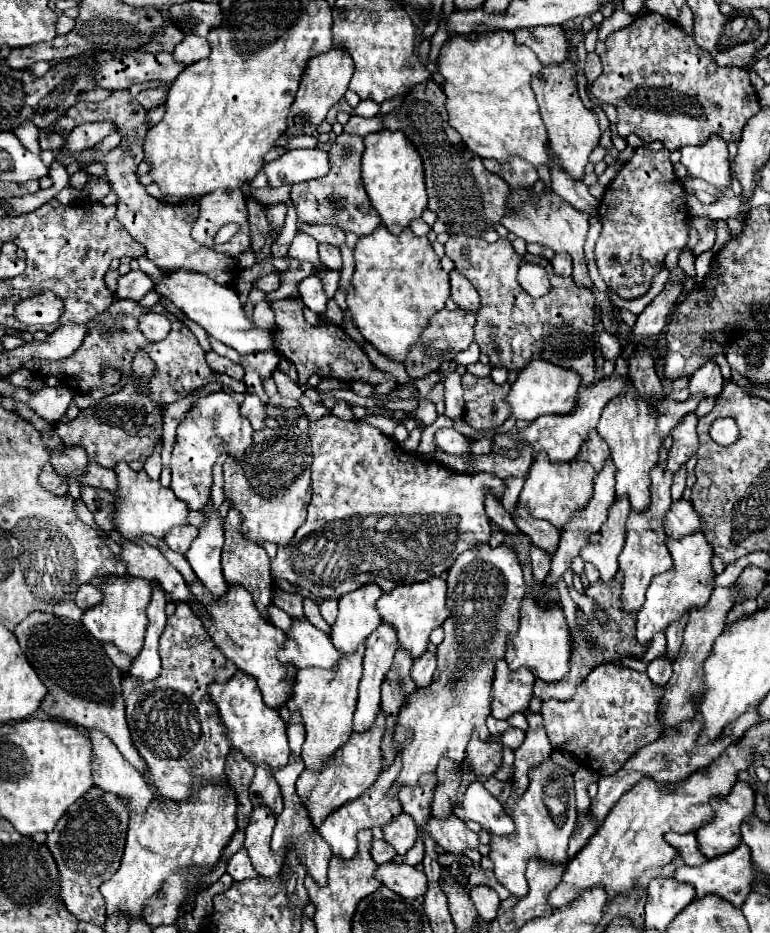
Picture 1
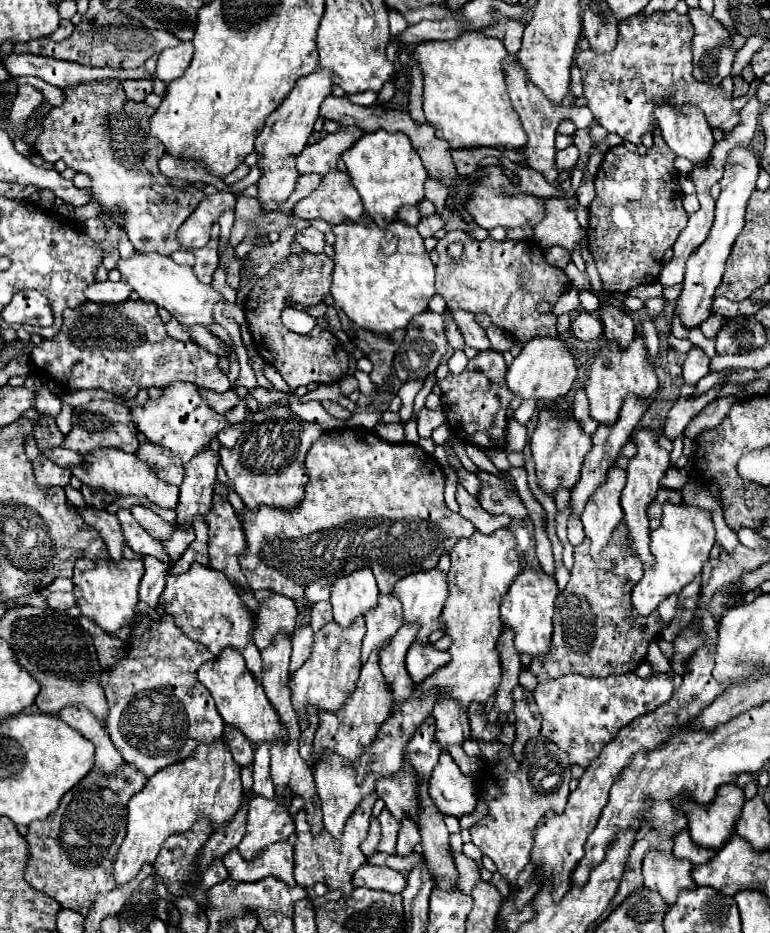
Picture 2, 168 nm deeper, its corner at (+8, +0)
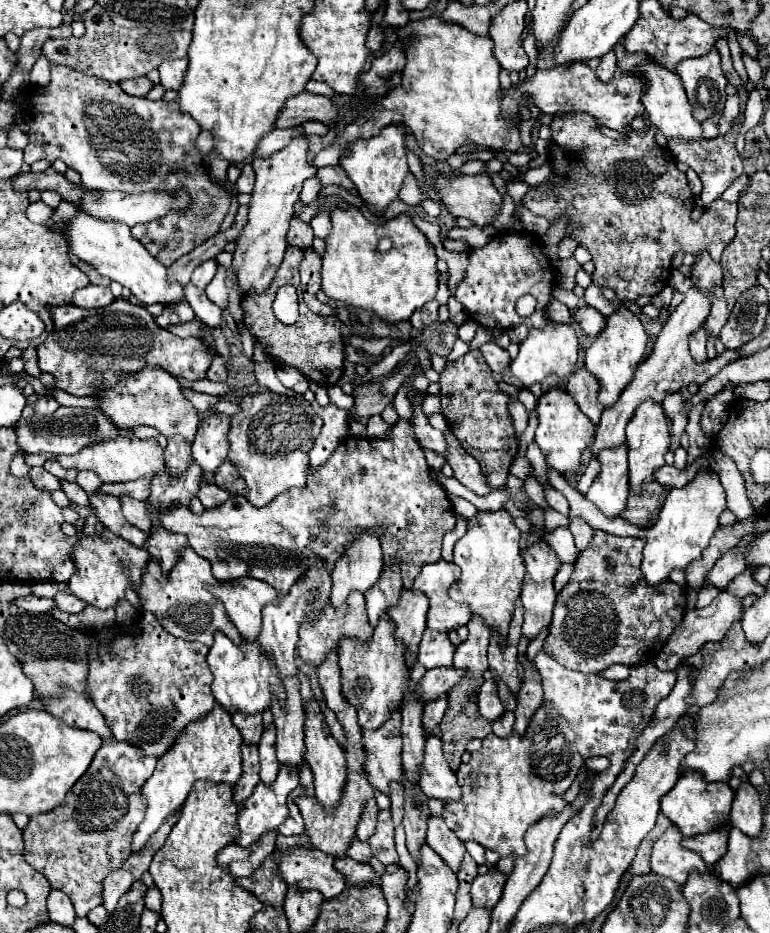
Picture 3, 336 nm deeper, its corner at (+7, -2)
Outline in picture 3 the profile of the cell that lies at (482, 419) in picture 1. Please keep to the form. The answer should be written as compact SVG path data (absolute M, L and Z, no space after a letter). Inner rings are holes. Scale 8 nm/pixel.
M470 350L458 360L446 364L440 374L440 386L444 380L442 396L442 414L448 422L448 428L460 440L462 448L480 462L482 470L490 476L488 486L492 490L502 488L506 484L506 476L510 472L510 464L518 454L518 438L512 424L512 416L506 408L510 396L502 392L494 380L490 366L486 364L480 350Z

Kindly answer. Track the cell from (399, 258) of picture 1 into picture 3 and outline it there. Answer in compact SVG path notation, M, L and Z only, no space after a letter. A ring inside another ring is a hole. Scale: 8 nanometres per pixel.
M336 208L330 216L332 230L324 238L322 290L356 308L372 310L388 322L410 320L412 312L434 300L438 290L438 270L434 246L416 228L408 214L400 214L384 224L368 222L358 208Z

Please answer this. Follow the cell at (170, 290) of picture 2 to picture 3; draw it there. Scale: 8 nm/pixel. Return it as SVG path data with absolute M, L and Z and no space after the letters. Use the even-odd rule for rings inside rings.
M78 210L76 216L64 224L64 232L70 252L76 258L94 266L98 274L108 276L110 280L130 288L130 292L144 304L172 304L184 300L182 286L166 282L166 268L156 258L152 258L136 238L132 238L130 228L124 226L124 222L100 222L100 218L80 214Z

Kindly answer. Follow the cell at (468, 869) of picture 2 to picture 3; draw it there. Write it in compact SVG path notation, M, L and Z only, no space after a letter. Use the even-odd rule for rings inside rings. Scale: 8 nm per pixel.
M432 816L428 820L428 834L426 834L426 844L440 854L440 858L452 868L452 872L458 872L466 848L464 842L452 834L452 830L446 826L442 816Z

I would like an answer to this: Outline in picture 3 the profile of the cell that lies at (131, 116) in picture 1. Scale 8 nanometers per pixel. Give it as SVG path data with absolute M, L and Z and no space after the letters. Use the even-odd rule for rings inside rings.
M52 64L50 82L30 92L28 116L32 116L30 144L24 148L24 162L28 164L60 158L80 172L84 188L144 192L180 190L182 186L192 194L190 210L170 212L164 218L132 228L132 236L164 266L170 266L220 230L230 206L230 194L210 182L202 156L196 150L200 126L196 126L194 118L180 114L176 102L134 98L118 84Z

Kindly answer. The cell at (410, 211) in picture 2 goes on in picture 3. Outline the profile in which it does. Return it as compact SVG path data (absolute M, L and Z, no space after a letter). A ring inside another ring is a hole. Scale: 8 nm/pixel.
M414 174L406 176L406 180L404 180L402 188L400 188L400 200L410 204L410 206L418 206L422 202L422 196L420 196L420 190L418 190Z

